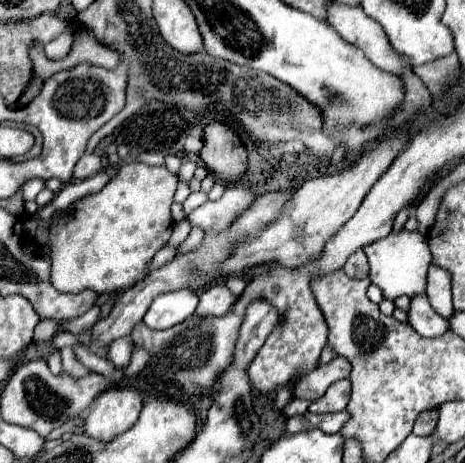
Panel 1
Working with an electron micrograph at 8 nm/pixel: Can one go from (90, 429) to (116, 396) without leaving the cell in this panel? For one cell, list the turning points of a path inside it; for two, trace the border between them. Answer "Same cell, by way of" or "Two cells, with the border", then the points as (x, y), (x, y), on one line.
Same cell, by way of (109, 397)

